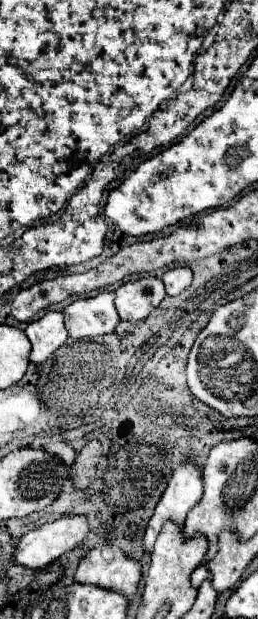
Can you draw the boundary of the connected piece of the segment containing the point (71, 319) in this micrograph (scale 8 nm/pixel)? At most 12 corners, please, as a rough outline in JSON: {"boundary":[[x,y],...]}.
{"boundary":[[115,293],[63,309],[73,339],[101,337],[119,323]]}

